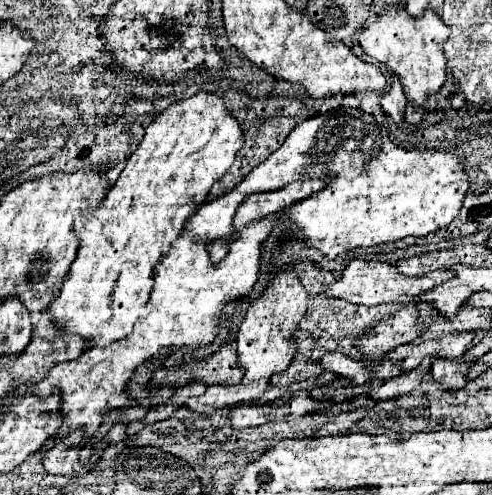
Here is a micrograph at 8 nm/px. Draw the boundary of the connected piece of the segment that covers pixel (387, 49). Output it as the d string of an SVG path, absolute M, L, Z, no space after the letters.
M389 6L377 14L375 22L367 24L359 32L359 44L365 54L385 64L401 82L403 92L409 102L415 106L423 106L427 96L437 94L441 84L445 82L447 60L443 52L443 44L449 38L449 28L441 22L439 14L433 10L425 10L421 18L413 18L405 8Z

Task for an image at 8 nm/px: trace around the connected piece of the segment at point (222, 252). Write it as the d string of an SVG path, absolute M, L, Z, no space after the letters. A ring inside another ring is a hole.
M217 238L217 240L207 240L207 250L211 256L211 262L217 264L229 254L229 240L227 238Z

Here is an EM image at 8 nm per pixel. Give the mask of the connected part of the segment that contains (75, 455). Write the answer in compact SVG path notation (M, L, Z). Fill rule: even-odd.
M71 432L65 438L61 438L51 450L45 452L43 464L49 474L59 476L71 476L79 468L79 436L81 432Z

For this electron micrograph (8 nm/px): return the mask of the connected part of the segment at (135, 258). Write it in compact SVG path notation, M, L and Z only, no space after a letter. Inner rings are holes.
M197 92L191 98L167 106L167 110L147 126L143 140L127 160L117 182L109 188L107 178L107 182L103 182L103 190L99 192L97 188L97 200L83 210L81 218L75 220L75 234L80 241L79 254L65 276L61 292L47 308L53 314L57 326L67 334L81 334L89 340L89 346L105 346L125 338L137 322L139 310L149 300L155 266L169 252L171 244L174 248L190 246L191 236L188 233L181 235L183 224L185 227L187 220L207 198L211 186L219 182L221 176L229 170L243 142L245 138L241 124L227 110L223 96Z

